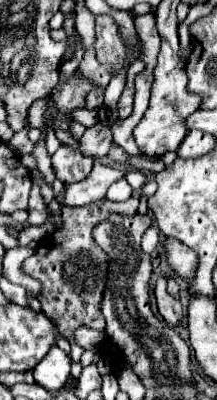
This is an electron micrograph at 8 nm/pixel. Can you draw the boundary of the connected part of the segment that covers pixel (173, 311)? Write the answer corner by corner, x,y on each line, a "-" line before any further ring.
160,276
160,280
156,282
154,296
156,296
158,312
160,312
160,316
164,318
166,324
178,326
178,322
180,322
180,318
182,318
182,304
168,294
168,290
166,290
166,280
168,280
166,276

